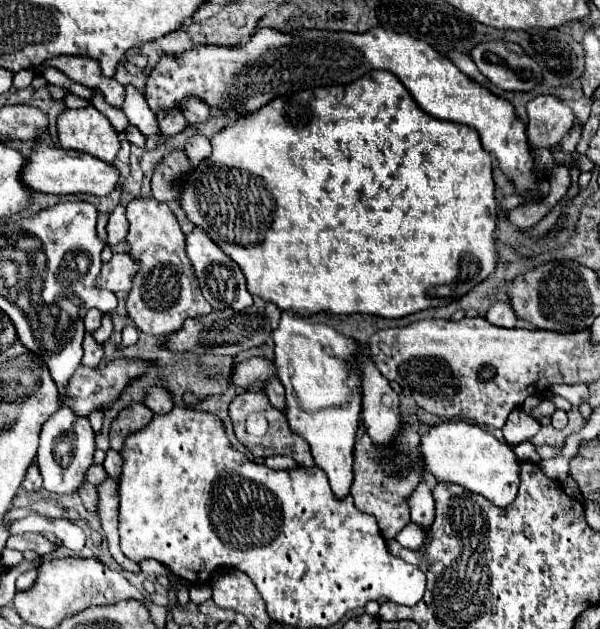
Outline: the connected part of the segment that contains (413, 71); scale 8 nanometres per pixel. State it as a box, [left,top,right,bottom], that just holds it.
[146,28,540,194]

